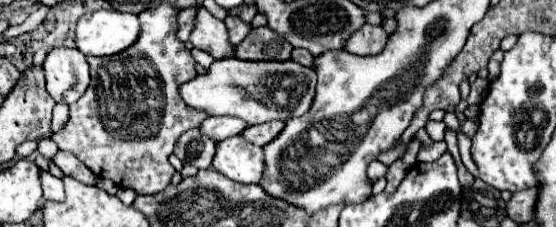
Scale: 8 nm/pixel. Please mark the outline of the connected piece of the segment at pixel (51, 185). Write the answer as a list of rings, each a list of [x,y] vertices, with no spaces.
[[[39,169],[39,179],[43,185],[43,197],[45,199],[53,199],[53,201],[61,201],[65,199],[65,191],[63,191],[63,183],[61,179],[53,177],[49,171]]]

